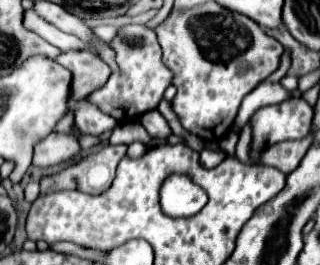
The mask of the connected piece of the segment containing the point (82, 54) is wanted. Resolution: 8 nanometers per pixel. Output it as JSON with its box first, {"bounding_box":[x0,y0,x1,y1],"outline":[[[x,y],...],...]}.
{"bounding_box":[56,51,110,133],"outline":[[[68,51],[62,53],[56,59],[60,65],[64,65],[66,69],[72,71],[72,103],[70,103],[70,111],[64,119],[60,119],[60,123],[56,125],[56,131],[66,133],[72,127],[72,109],[74,103],[80,97],[88,97],[92,91],[100,89],[108,77],[110,77],[110,67],[98,59],[96,55],[92,57],[92,53],[88,51]]]}

